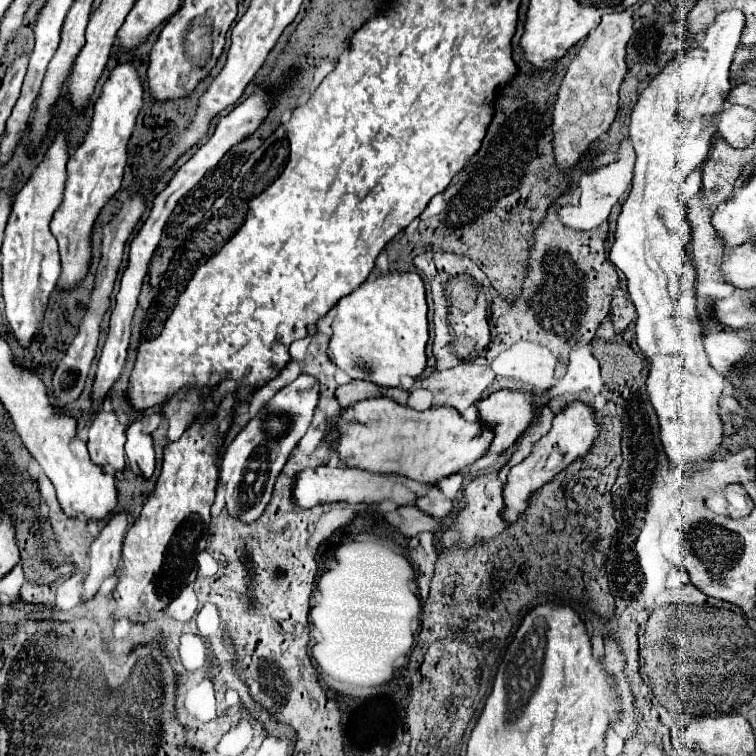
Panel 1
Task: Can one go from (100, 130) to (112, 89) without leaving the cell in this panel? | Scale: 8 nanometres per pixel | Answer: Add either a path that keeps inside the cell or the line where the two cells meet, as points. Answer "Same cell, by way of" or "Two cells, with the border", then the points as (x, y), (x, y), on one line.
Same cell, by way of (108, 129)

